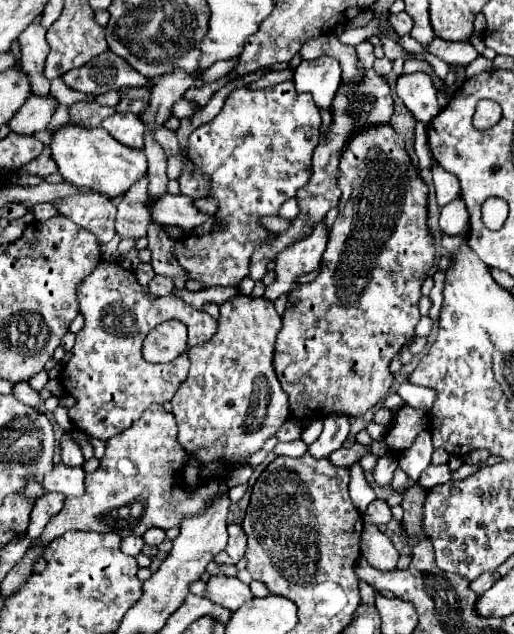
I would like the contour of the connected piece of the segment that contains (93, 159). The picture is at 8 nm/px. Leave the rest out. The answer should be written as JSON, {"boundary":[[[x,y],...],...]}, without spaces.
{"boundary":[[[66,126],[52,134],[52,158],[58,164],[62,178],[80,190],[92,190],[108,198],[124,196],[132,184],[146,176],[146,158],[142,150],[132,150],[119,143],[104,128],[84,130],[80,126]]]}

